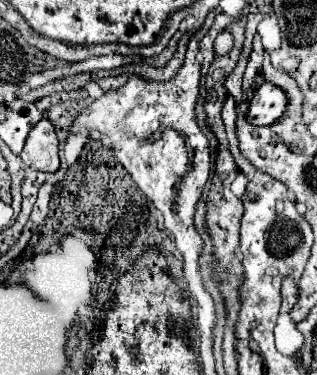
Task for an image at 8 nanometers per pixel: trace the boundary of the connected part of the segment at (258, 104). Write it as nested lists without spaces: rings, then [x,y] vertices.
[[[264,82],[256,92],[254,98],[248,102],[248,122],[254,126],[270,126],[274,124],[288,108],[288,94],[274,84]]]

